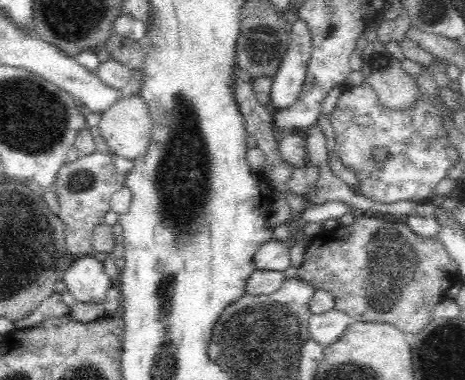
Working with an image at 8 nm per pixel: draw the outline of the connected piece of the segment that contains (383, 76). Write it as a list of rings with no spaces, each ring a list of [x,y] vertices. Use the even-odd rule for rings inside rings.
[[[380,41],[368,44],[362,59],[365,82],[373,87],[382,105],[408,112],[417,108],[422,95],[419,85],[400,67],[400,62],[386,52],[385,44]]]

